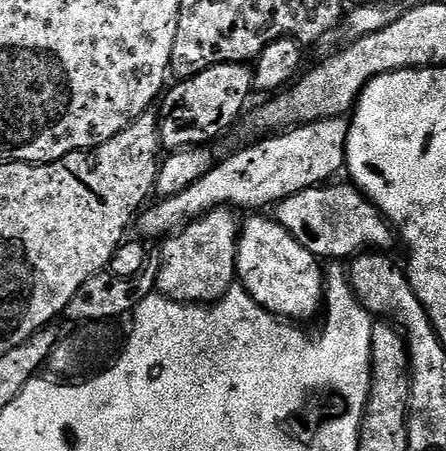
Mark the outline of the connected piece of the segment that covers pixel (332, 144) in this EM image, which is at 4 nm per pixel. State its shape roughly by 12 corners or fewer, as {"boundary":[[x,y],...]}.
{"boundary":[[316,120],[150,203],[142,237],[216,208],[265,210],[345,168],[349,125]]}

